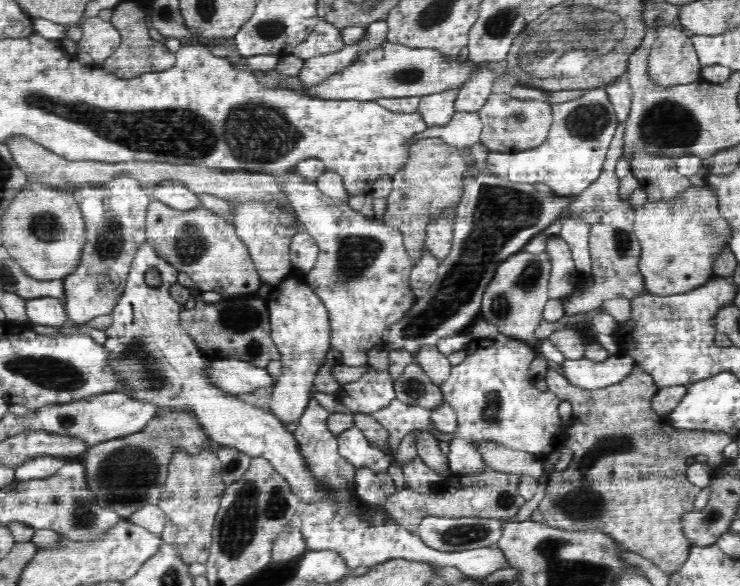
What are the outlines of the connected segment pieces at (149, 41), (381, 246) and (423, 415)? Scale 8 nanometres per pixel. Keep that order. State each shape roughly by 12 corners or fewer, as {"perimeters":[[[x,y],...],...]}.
{"perimeters":[[[122,1],[121,42],[98,67],[126,80],[168,70],[175,54],[150,37],[142,4]],[[282,174],[339,363],[417,300],[402,233]],[[397,398],[371,412],[392,454],[416,429],[432,429],[431,410]]]}

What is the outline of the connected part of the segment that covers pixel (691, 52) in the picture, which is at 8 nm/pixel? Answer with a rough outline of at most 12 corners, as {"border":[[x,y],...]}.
{"border":[[658,24],[648,76],[658,86],[701,80],[690,34]]}

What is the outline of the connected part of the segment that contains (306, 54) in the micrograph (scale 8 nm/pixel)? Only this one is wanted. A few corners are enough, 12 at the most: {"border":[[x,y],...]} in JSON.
{"border":[[321,20],[293,56],[306,61],[345,49],[341,29]]}

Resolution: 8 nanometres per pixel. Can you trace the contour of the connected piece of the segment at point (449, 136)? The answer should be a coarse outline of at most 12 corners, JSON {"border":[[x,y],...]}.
{"border":[[456,110],[449,124],[427,128],[407,143],[442,138],[462,150],[480,141],[478,112]]}

